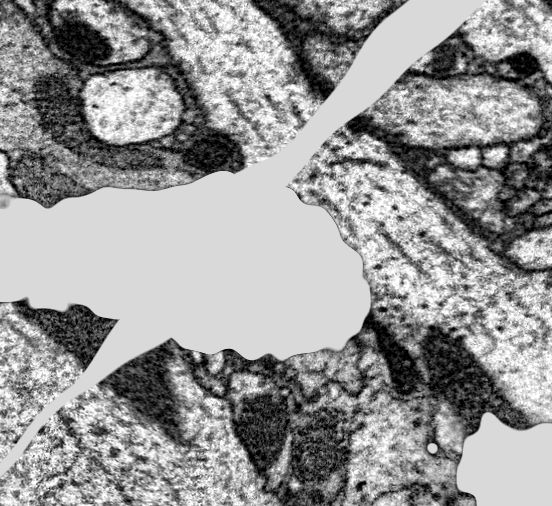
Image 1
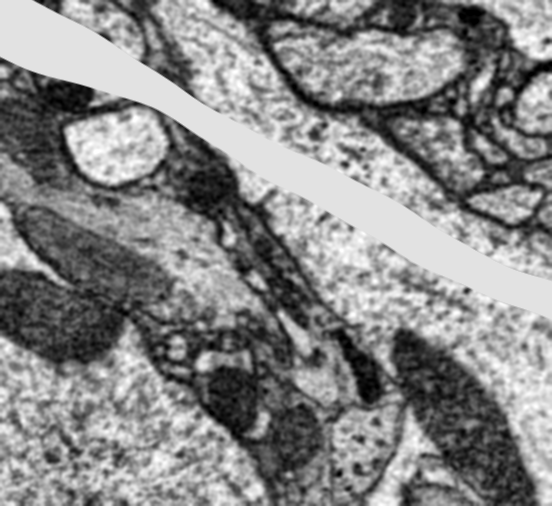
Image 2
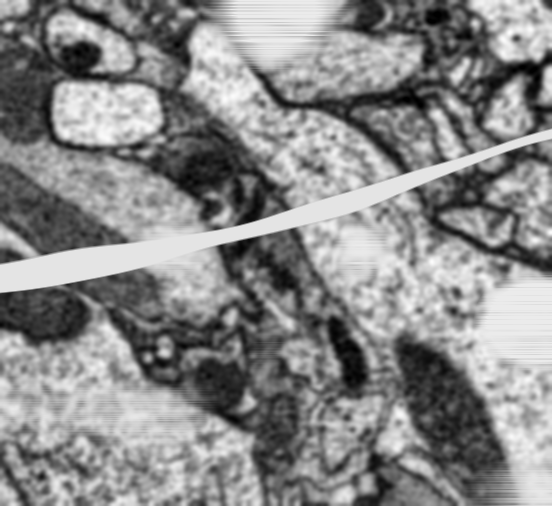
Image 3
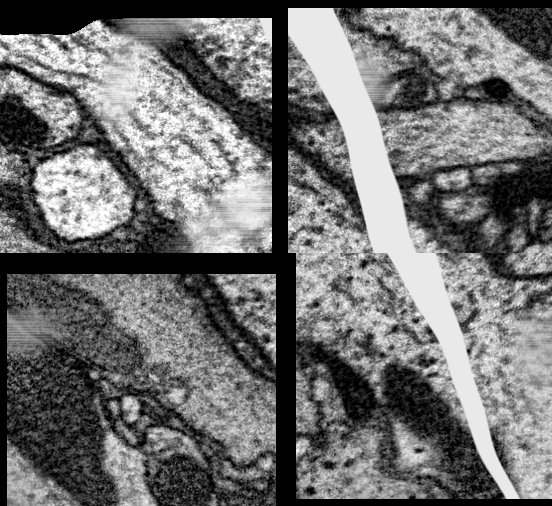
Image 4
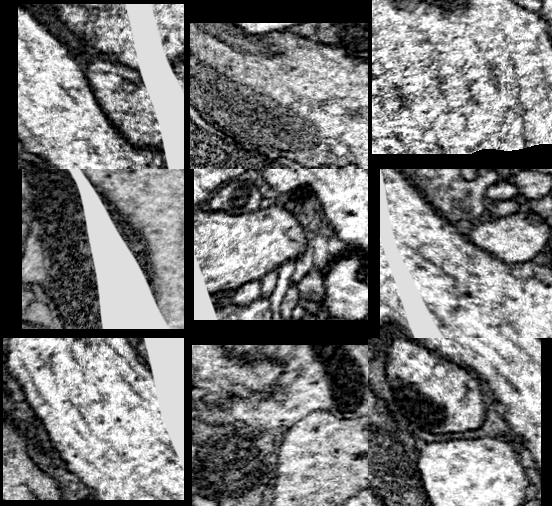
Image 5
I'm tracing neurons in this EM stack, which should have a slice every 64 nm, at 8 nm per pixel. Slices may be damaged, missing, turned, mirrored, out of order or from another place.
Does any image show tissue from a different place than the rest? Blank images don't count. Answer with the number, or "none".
none

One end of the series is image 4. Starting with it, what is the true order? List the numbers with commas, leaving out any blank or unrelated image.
4, 1, 5, 2, 3

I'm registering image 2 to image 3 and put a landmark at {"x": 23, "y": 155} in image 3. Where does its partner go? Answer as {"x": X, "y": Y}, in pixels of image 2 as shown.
{"x": 57, "y": 195}

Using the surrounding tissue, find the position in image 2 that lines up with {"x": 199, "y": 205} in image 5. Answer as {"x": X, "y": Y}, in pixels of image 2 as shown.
{"x": 358, "y": 24}

